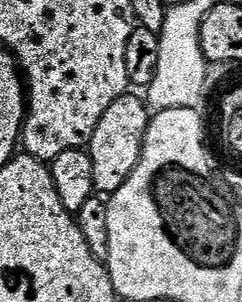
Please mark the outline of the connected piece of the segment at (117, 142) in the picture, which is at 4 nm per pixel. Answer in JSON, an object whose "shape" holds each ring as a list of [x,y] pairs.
{"shape":[[[135,93],[124,94],[106,110],[106,116],[98,122],[98,128],[94,128],[94,136],[87,144],[87,152],[94,164],[94,184],[96,194],[111,196],[130,180],[134,168],[138,168],[144,137],[148,131],[150,121],[150,107],[143,97],[135,98]]]}

